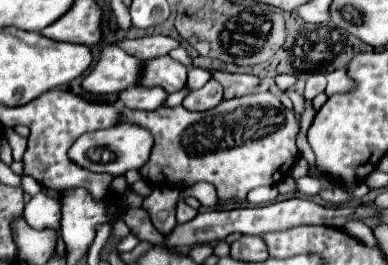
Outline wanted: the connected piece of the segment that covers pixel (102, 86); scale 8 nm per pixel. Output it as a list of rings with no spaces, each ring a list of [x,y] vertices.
[[[107,46],[95,68],[83,78],[83,90],[91,94],[119,94],[135,86],[141,76],[143,62],[123,52],[119,46]]]

